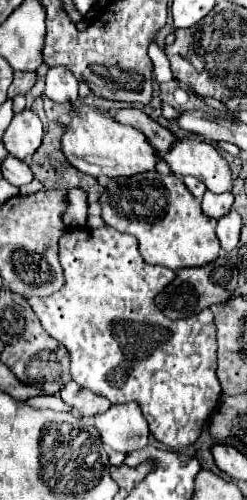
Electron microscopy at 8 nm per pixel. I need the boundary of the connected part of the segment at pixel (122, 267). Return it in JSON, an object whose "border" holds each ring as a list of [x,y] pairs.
{"border":[[[108,225],[102,227],[102,229],[96,229],[96,231],[94,231],[94,229],[72,229],[72,231],[68,231],[68,233],[60,239],[58,245],[60,245],[60,263],[62,263],[64,277],[66,277],[64,287],[62,287],[58,293],[50,295],[50,297],[30,297],[28,303],[30,303],[30,307],[34,309],[34,313],[38,315],[42,327],[46,329],[46,333],[52,335],[54,339],[58,339],[58,341],[70,351],[70,355],[72,355],[72,363],[70,363],[72,379],[74,379],[78,385],[82,385],[84,389],[90,389],[90,391],[94,391],[94,393],[106,397],[112,405],[124,405],[124,403],[130,403],[130,401],[138,403],[140,409],[142,409],[142,413],[144,413],[144,419],[146,419],[148,425],[150,425],[150,433],[154,435],[156,441],[160,441],[160,443],[166,445],[168,449],[178,451],[178,449],[184,449],[184,447],[192,445],[192,443],[200,437],[200,433],[202,433],[202,429],[204,429],[204,425],[206,425],[206,419],[208,419],[210,413],[216,409],[218,399],[220,399],[220,381],[218,381],[218,377],[216,377],[216,325],[214,325],[214,317],[212,317],[210,309],[205,309],[202,313],[196,313],[196,315],[185,317],[184,319],[180,319],[180,321],[168,319],[168,317],[156,307],[154,297],[156,297],[156,293],[160,293],[170,281],[176,279],[176,273],[174,273],[172,269],[168,269],[168,267],[148,265],[148,263],[142,259],[140,251],[138,251],[136,237],[132,237],[132,235],[120,233],[120,231],[116,231],[116,229],[108,227]]]}

